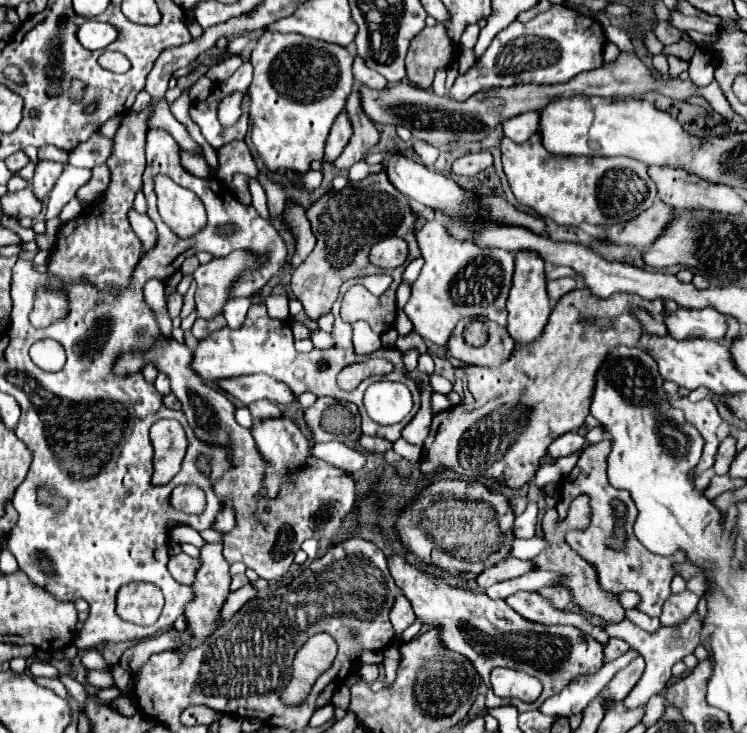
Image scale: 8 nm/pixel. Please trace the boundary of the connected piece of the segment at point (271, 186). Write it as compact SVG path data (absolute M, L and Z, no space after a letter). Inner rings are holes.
M259 176L259 182L263 184L263 188L265 188L265 192L267 192L269 212L271 212L273 216L281 214L281 212L283 212L283 206L285 206L285 192L283 192L281 184L277 184L277 182L269 180L269 178L263 178L263 176Z

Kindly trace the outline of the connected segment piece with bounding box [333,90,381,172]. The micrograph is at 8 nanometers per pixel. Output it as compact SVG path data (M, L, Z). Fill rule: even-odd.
M353 90L353 94L349 96L345 112L347 112L347 116L349 116L349 120L351 120L353 136L351 136L349 144L345 146L343 154L333 162L339 172L349 170L355 162L363 160L365 154L367 154L367 152L379 142L379 138L381 138L381 134L379 134L379 130L375 128L375 124L369 122L369 118L367 118L365 112L361 110L361 102L359 102L357 90Z

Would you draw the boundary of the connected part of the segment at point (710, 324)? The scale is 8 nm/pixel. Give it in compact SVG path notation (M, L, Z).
M679 308L671 314L665 314L665 326L677 340L721 340L727 332L727 316L721 316L721 312L717 312L715 308Z

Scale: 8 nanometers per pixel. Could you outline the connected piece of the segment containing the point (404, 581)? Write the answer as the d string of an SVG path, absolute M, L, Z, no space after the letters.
M401 556L389 558L389 570L397 580L397 586L413 604L417 620L437 628L441 644L465 656L479 672L483 682L489 686L487 708L501 706L501 698L493 694L489 684L489 674L497 666L529 672L531 676L537 676L543 684L539 704L519 702L521 706L525 706L519 708L519 712L537 710L549 696L561 692L577 676L593 674L603 666L603 644L599 644L591 636L583 636L573 626L545 626L525 620L513 608L509 608L505 600L491 600L485 592L471 590L467 586L451 586L445 580L425 574L423 570L407 564Z

